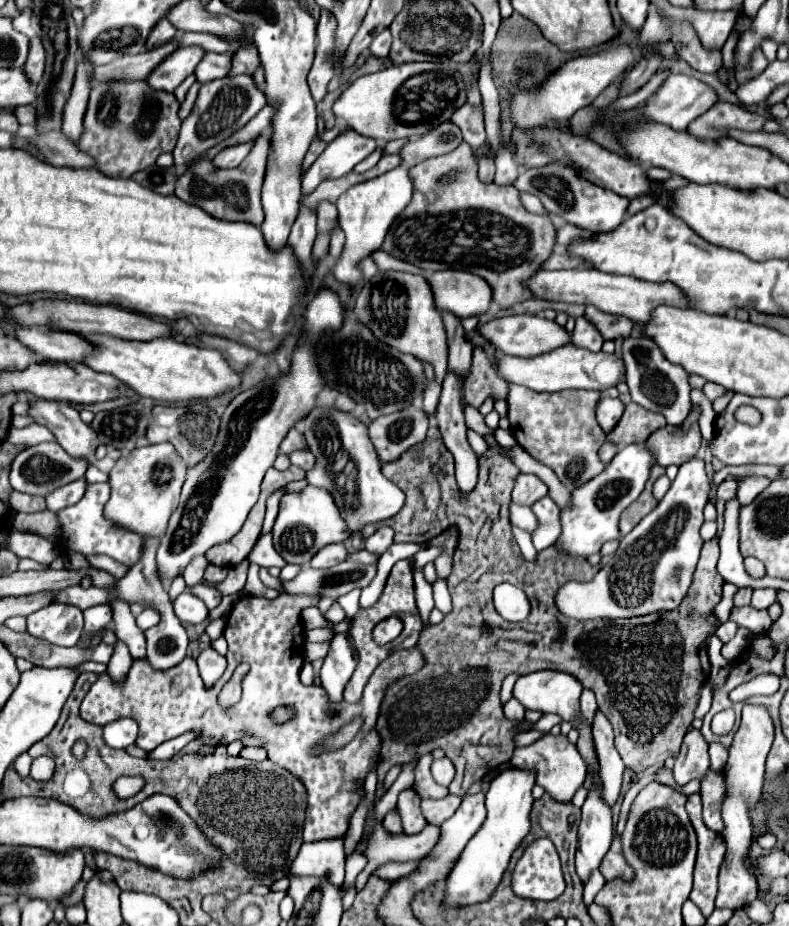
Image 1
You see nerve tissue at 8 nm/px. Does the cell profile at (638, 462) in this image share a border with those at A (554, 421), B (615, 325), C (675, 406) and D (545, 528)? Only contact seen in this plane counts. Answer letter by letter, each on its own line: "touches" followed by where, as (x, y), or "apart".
A: touches (590, 478)
B: apart
C: apart
D: touches (560, 522)

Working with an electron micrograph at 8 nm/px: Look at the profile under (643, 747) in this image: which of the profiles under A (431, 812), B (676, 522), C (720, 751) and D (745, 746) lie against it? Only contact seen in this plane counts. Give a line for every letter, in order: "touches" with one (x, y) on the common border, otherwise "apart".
A: touches (456, 795)
B: touches (621, 617)
C: apart
D: apart

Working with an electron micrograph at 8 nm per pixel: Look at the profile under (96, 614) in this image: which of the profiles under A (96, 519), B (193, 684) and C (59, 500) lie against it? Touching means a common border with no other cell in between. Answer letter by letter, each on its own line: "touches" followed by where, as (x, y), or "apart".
A: apart
B: apart
C: apart

